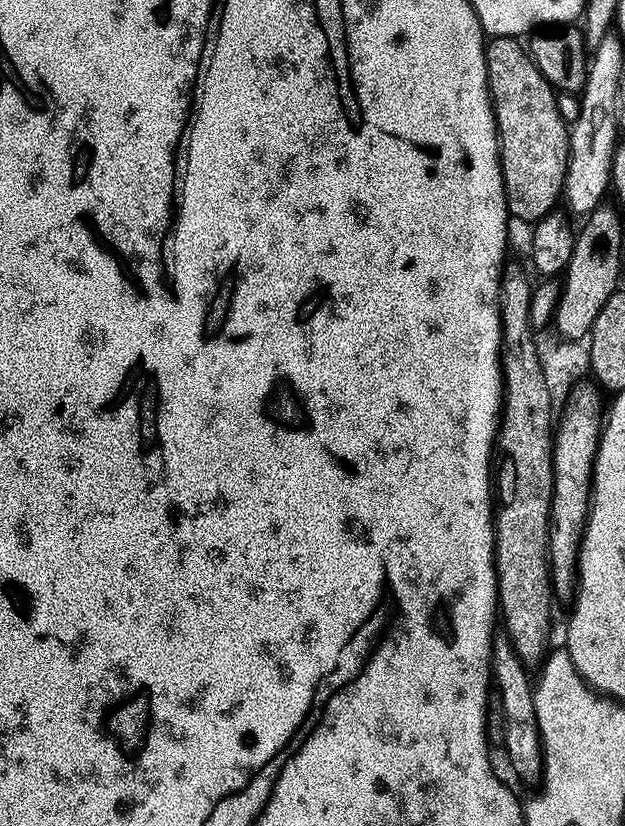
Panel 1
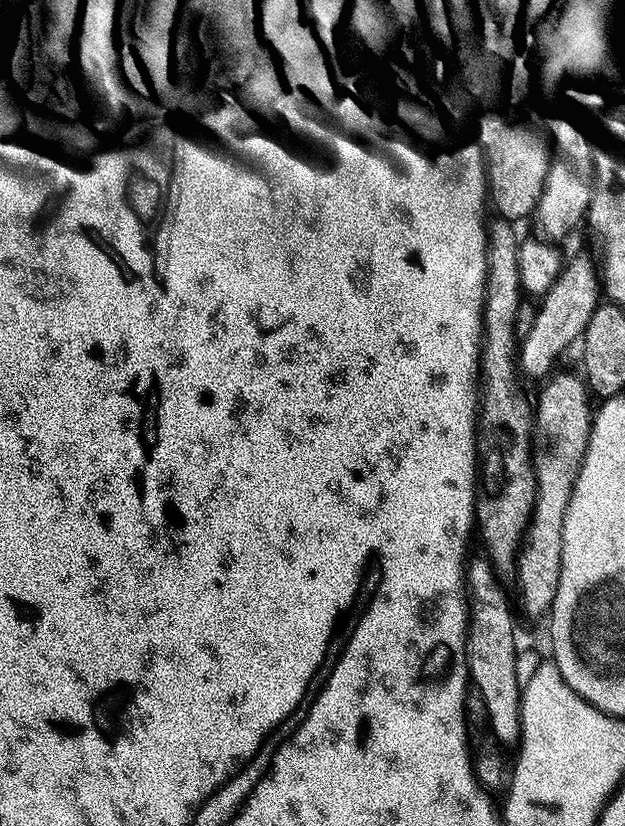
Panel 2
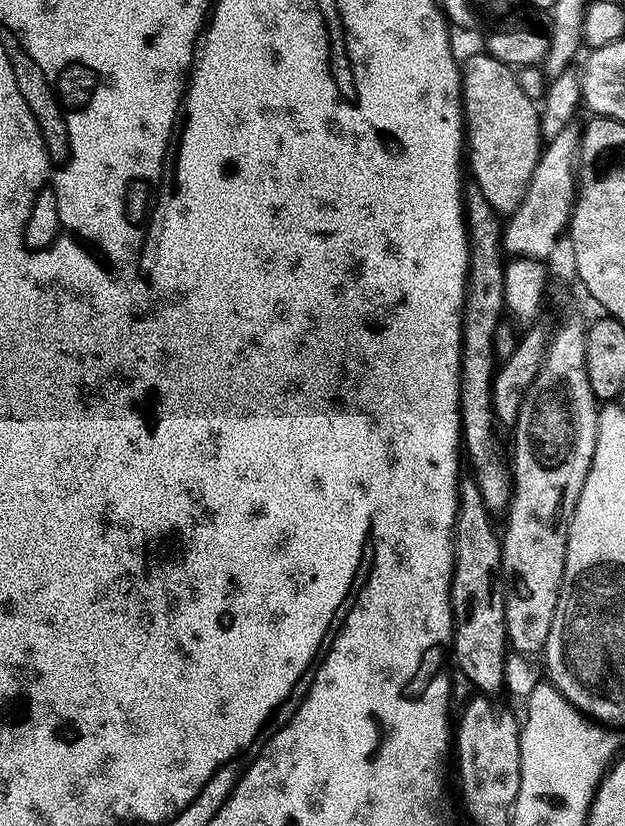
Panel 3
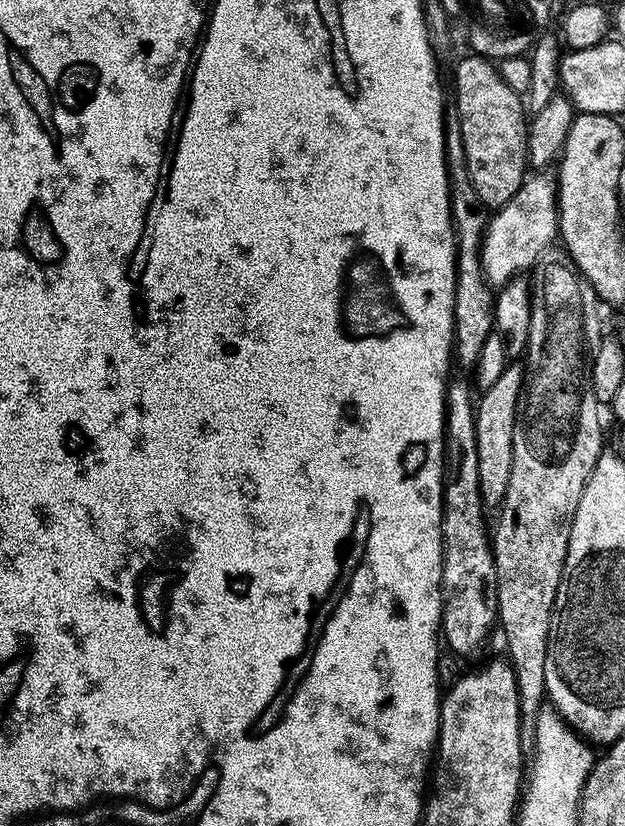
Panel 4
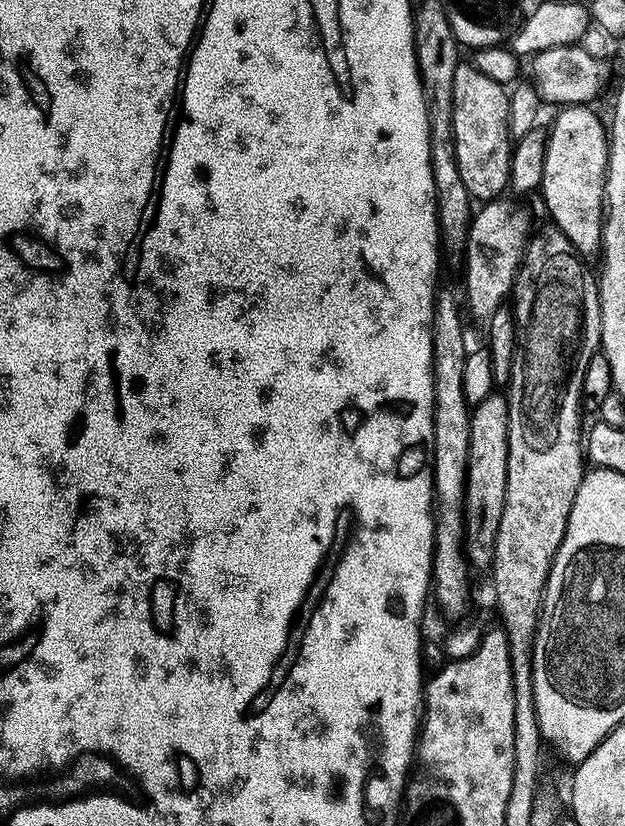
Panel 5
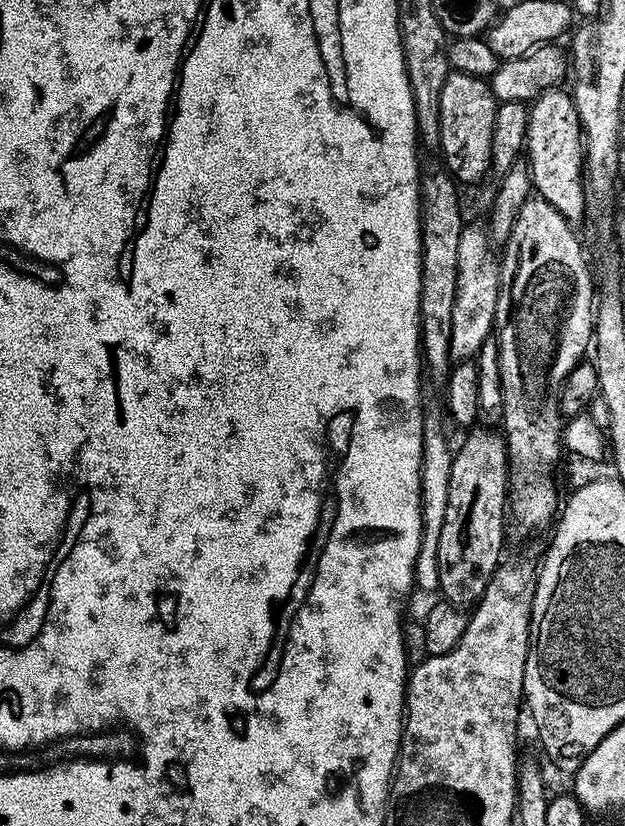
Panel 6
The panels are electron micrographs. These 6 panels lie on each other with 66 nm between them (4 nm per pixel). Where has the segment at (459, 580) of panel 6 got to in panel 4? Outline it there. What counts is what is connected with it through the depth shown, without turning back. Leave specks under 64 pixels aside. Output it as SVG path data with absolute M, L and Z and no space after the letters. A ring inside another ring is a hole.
M509 363L502 370L501 377L494 382L494 386L481 391L474 404L480 497L484 504L488 506L491 506L491 504L492 506L499 506L504 501L506 486L510 482L514 422L516 421L518 398L524 385L524 374L525 371L519 363Z

